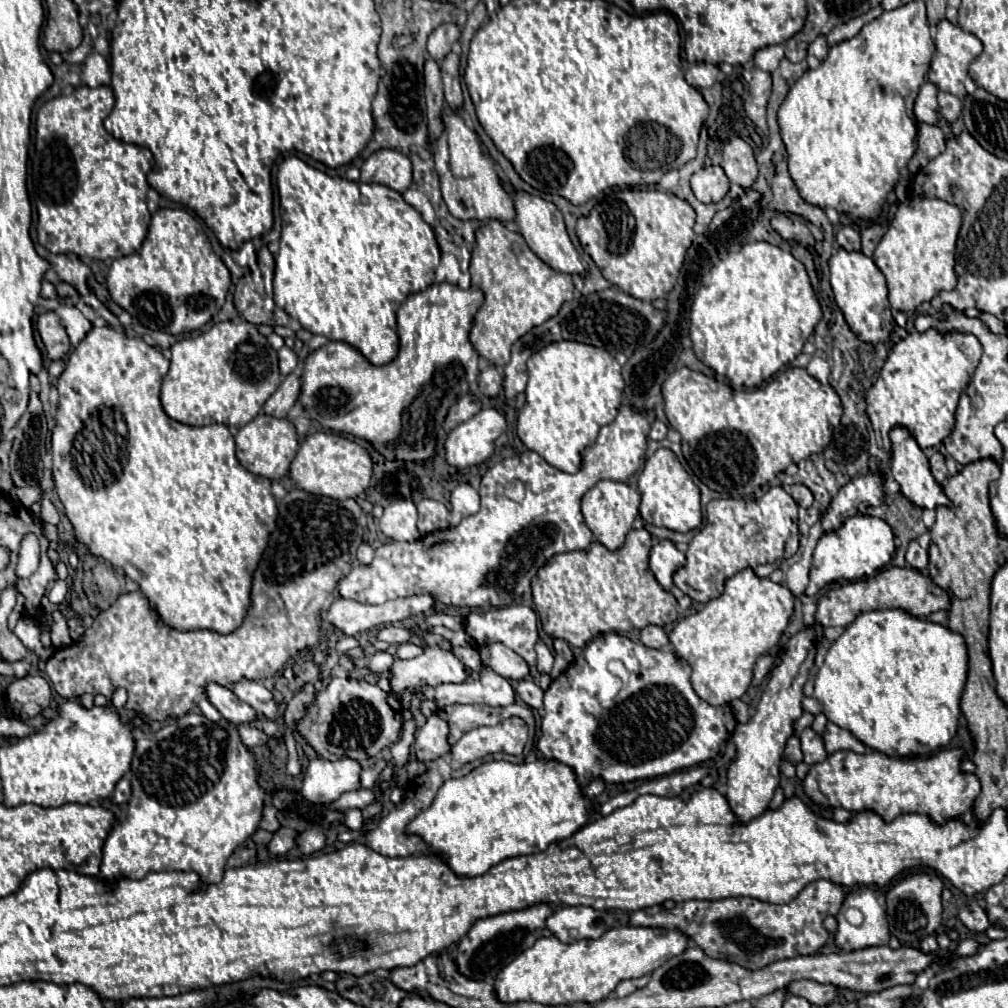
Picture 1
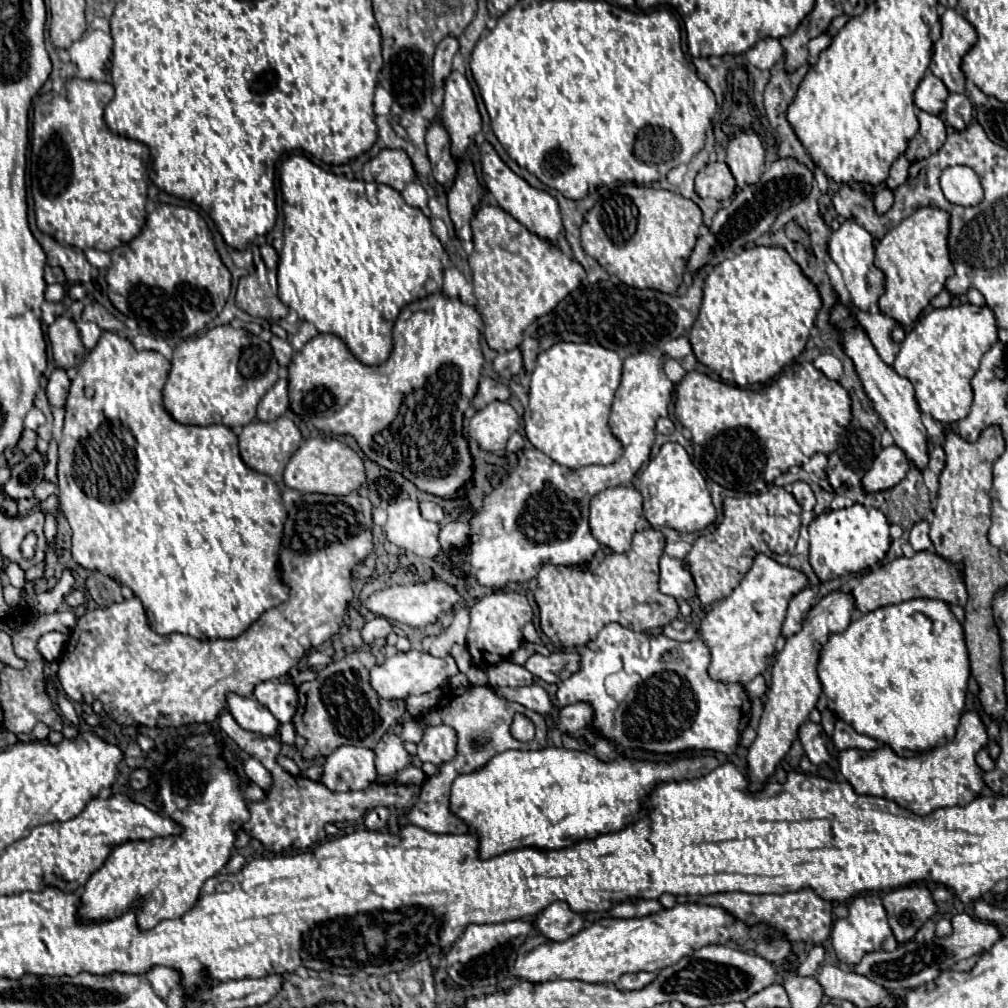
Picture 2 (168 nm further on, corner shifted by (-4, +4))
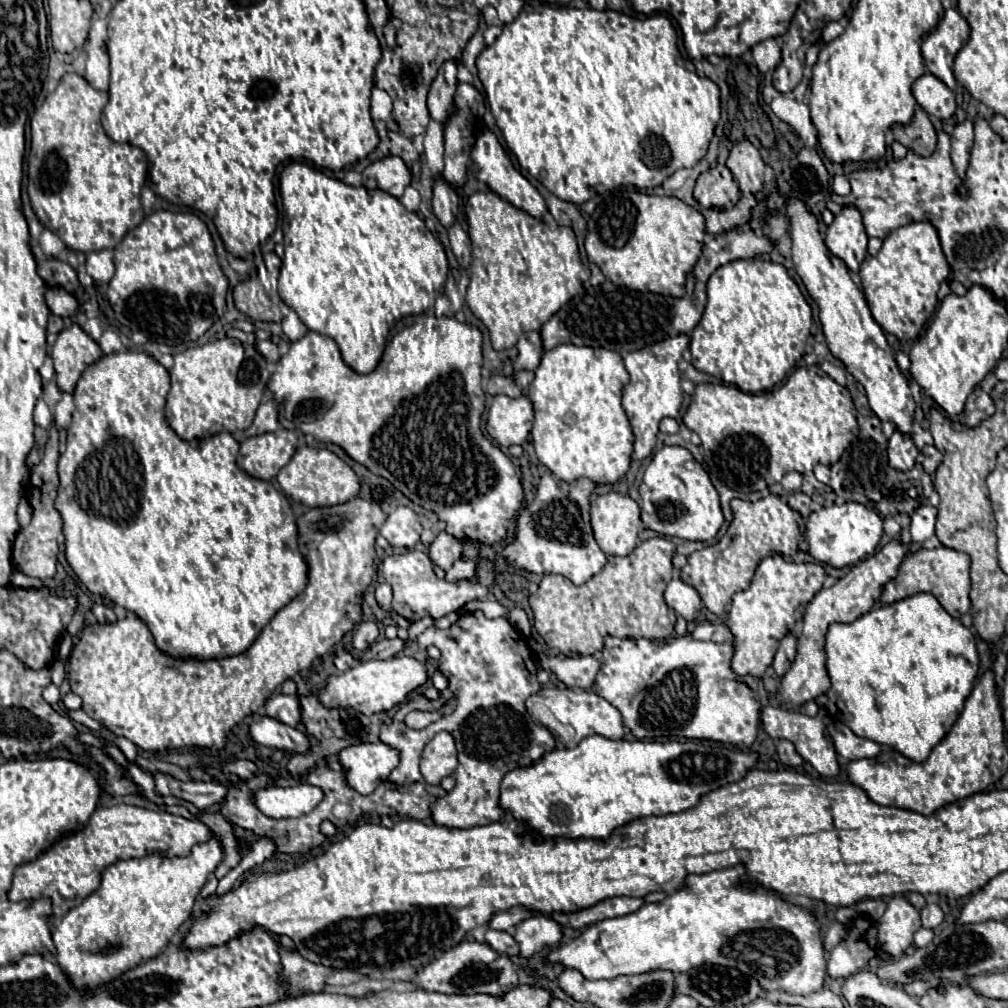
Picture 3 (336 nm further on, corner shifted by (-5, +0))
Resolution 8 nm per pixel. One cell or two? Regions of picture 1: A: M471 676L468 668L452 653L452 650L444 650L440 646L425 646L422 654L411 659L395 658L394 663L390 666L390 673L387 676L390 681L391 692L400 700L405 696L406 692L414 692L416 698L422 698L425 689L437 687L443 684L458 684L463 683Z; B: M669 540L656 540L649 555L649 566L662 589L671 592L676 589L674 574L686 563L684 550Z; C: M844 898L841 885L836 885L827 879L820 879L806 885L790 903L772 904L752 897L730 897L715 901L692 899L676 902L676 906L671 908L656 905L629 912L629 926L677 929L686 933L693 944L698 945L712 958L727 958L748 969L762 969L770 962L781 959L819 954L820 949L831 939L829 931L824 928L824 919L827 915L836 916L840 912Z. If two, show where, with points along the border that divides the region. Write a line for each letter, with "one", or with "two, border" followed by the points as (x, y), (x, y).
A: one
B: one
C: one

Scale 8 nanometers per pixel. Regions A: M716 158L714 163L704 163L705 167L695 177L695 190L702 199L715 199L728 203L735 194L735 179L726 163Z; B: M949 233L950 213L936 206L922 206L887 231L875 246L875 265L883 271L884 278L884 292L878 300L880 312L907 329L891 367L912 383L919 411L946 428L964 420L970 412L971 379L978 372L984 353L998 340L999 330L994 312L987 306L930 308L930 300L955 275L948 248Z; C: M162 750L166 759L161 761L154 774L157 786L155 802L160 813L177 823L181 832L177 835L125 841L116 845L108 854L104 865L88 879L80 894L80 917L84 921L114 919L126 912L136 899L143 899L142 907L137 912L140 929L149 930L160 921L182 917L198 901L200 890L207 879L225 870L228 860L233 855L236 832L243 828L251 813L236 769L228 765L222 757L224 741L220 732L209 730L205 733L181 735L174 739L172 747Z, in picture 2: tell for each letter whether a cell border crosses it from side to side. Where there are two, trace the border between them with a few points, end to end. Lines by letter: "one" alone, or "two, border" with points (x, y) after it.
A: one
B: two, border (930, 308), (917, 319), (907, 329)
C: one

